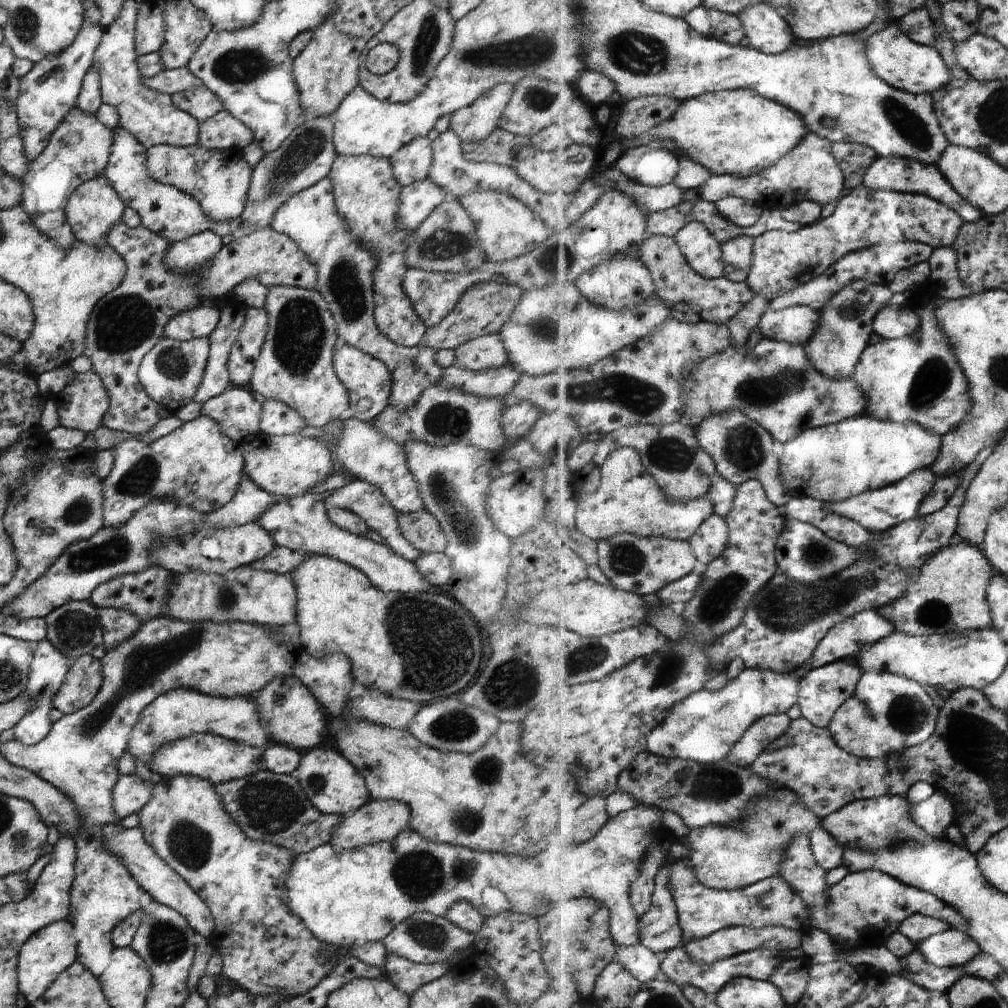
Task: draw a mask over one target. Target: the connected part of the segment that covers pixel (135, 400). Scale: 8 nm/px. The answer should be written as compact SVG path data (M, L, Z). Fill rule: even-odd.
M121 221L109 228L106 234L106 244L109 245L122 259L125 265L123 280L109 294L102 296L91 309L86 322L83 356L91 362L91 370L100 378L103 388L108 394L108 407L103 415L101 425L111 431L127 432L127 434L145 434L159 419L158 404L153 402L136 377L138 364L143 355L163 336L166 322L176 314L194 309L206 301L227 294L236 284L245 279L255 279L263 287L272 286L301 287L302 289L316 288L316 266L305 256L302 250L283 233L266 227L247 234L238 233L227 245L223 245L216 255L200 266L200 271L192 275L182 275L168 271L164 256L169 248L168 240L157 236L140 224L130 229Z

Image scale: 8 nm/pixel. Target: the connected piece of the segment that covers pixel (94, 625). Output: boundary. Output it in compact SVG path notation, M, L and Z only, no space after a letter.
M71 601L53 609L44 616L46 624L45 640L63 656L75 660L83 655L100 659L104 653L102 628L98 619L98 608L85 601Z

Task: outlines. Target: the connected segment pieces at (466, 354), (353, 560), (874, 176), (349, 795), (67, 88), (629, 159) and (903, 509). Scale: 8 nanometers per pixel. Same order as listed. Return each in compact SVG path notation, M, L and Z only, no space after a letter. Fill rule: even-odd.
M489 333L458 344L452 349L454 364L468 371L482 371L507 364L507 355L498 333Z
M305 493L272 504L255 523L259 523L269 533L278 547L287 547L293 552L326 556L348 564L362 572L377 590L394 593L425 591L446 593L446 588L440 589L430 585L424 576L417 572L412 562L397 556L389 547L337 528L326 517L324 495Z
M878 157L869 167L864 176L863 184L873 190L885 189L888 191L897 191L900 193L924 194L949 205L949 208L955 209L960 213L961 218L966 223L975 223L983 213L971 202L965 200L961 193L958 193L953 185L945 178L942 172L939 172L937 164L923 164L921 161L911 160L901 157Z
M316 746L302 752L294 776L306 799L319 812L342 816L345 812L357 810L369 802L369 793L363 777L337 750L331 750L331 748L327 750L327 748Z
M83 21L80 26L80 31L75 35L74 41L64 48L57 55L44 56L39 62L33 63L31 69L22 77L19 77L17 98L15 99L15 110L18 125L19 136L23 145L23 152L28 162L33 160L44 148L50 140L50 134L55 130L55 127L64 119L67 111L74 106L77 98L84 74L92 65L93 51L97 48L100 41L103 28L97 25L89 24Z
M637 145L623 154L617 168L634 181L662 187L673 183L681 168L681 156L667 148Z
M921 469L915 471L907 478L880 488L876 491L867 491L862 495L852 496L838 503L831 503L831 510L839 516L859 522L863 524L867 531L884 533L891 526L899 526L906 520L915 519L920 514L920 508L925 498L932 494L933 486L936 486L936 473L931 472L932 469Z

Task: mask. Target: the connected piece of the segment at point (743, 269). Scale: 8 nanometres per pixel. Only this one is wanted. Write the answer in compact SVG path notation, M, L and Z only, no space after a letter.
M741 235L722 245L725 278L738 283L748 279L754 259L755 239L749 235Z

